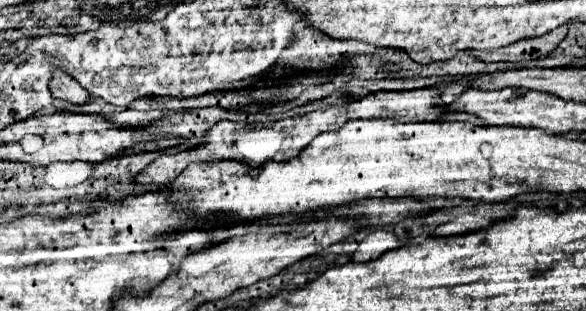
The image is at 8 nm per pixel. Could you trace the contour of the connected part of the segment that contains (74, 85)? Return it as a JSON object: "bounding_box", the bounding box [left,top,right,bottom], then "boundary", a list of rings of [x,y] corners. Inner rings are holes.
{"bounding_box":[50,70,90,104],"boundary":[[[58,70],[52,80],[54,82],[50,84],[50,88],[52,88],[54,98],[66,100],[70,104],[86,104],[90,100],[90,94],[74,78],[62,74],[62,70]]]}

